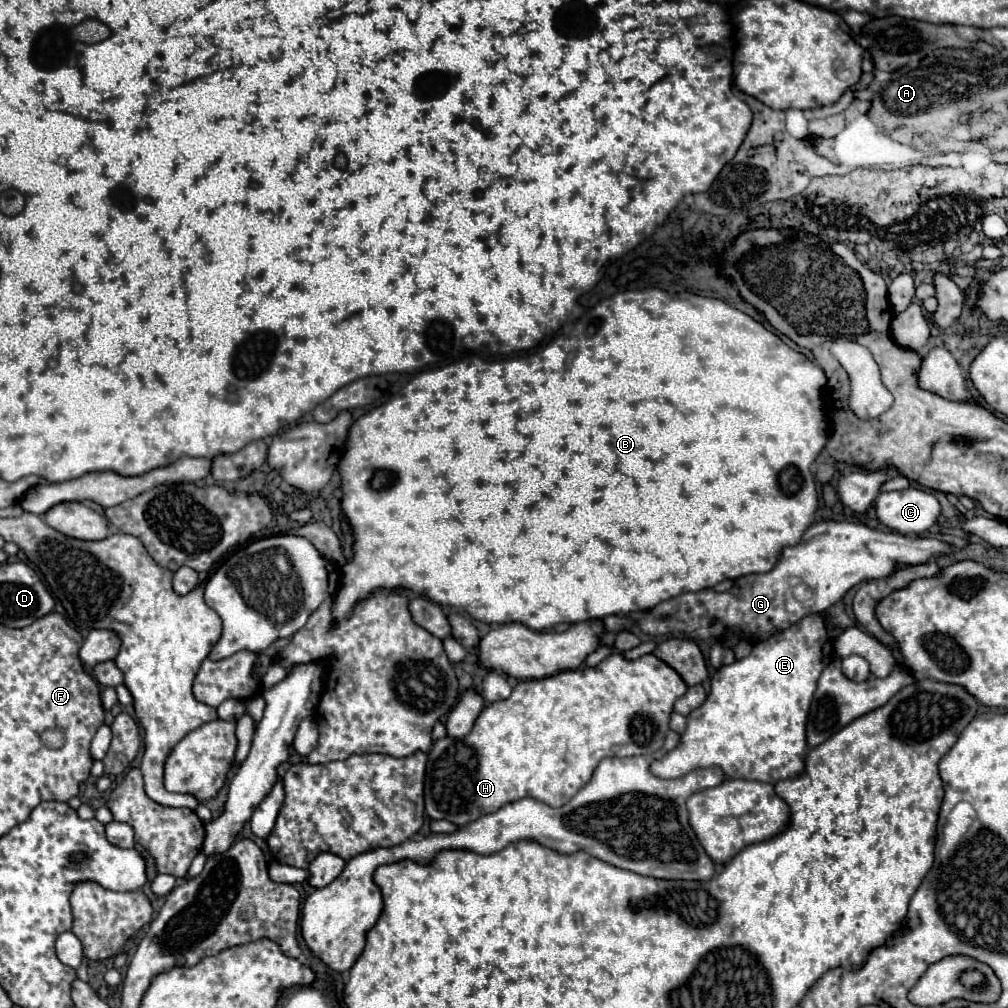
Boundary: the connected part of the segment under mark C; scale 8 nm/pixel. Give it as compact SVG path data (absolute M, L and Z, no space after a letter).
M909 487L905 491L887 491L877 497L875 503L879 521L899 533L923 535L941 515L935 495Z

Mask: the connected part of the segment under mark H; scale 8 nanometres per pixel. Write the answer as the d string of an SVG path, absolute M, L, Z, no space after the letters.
M613 653L597 667L561 671L545 679L519 681L509 699L487 705L477 717L471 733L461 739L443 737L433 743L425 773L425 811L431 819L445 819L467 825L481 815L493 813L505 803L533 797L551 807L561 807L585 785L603 757L649 755L663 745L669 731L673 703L687 691L687 685L653 655L635 661Z

